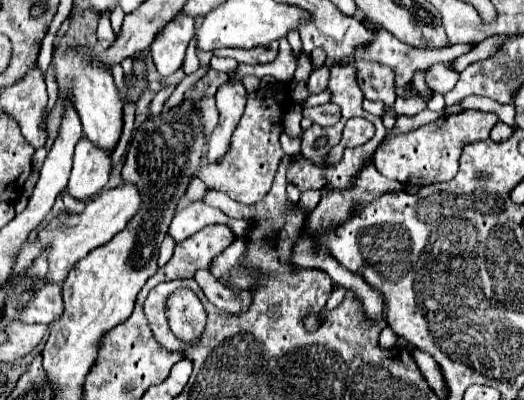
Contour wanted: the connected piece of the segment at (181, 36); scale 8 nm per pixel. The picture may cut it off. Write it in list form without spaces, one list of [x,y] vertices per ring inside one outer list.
[[[180,18],[168,22],[168,30],[164,30],[164,34],[160,34],[160,38],[152,42],[150,54],[160,76],[170,76],[182,68],[184,54],[192,40],[192,34],[194,34],[194,20]]]

